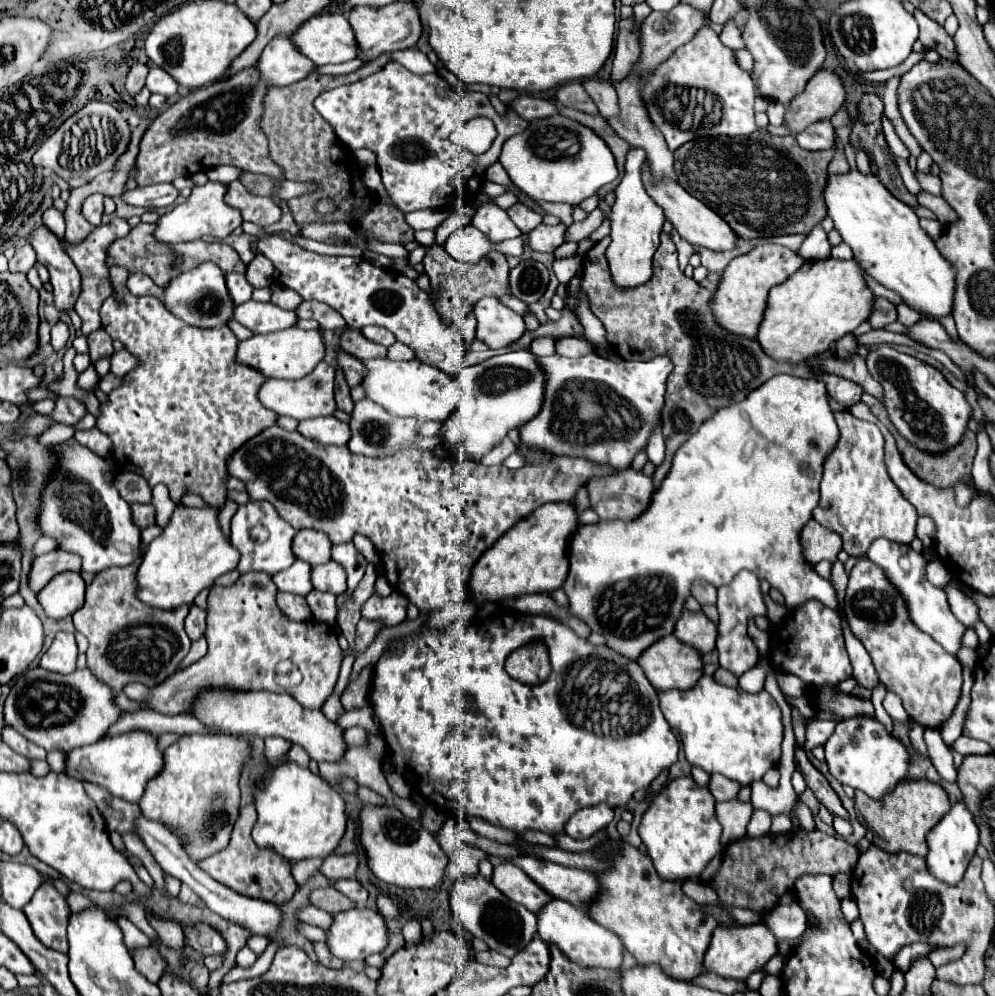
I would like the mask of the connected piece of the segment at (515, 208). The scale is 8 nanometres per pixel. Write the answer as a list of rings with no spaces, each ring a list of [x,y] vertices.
[[[517,202],[507,210],[507,216],[513,220],[513,224],[521,230],[521,234],[529,234],[533,228],[537,228],[541,224],[541,214],[527,208],[525,204]]]

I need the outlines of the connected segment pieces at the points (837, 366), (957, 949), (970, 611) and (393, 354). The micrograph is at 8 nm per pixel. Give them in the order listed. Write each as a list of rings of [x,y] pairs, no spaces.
[[[853,354],[849,356],[847,360],[841,360],[841,358],[823,358],[821,360],[821,370],[829,372],[829,374],[837,374],[837,376],[843,376],[847,380],[853,380],[857,384],[863,386],[863,390],[867,394],[873,394],[875,398],[883,398],[881,396],[881,386],[871,378],[871,374],[867,372],[865,368],[865,360],[859,356],[859,354]]]
[[[958,944],[952,948],[939,949],[936,952],[931,953],[928,958],[935,968],[938,968],[949,961],[960,959],[963,956],[965,950],[966,946],[964,944]]]
[[[947,582],[943,586],[945,594],[947,594],[947,602],[949,602],[949,608],[951,612],[955,614],[955,618],[959,618],[967,628],[973,628],[973,624],[979,620],[979,612],[977,612],[977,606],[971,598],[967,598],[955,582]]]
[[[395,342],[393,346],[389,346],[389,348],[387,348],[387,356],[389,356],[391,360],[413,360],[413,358],[415,358],[413,350],[407,348],[407,346],[403,346],[401,342]]]

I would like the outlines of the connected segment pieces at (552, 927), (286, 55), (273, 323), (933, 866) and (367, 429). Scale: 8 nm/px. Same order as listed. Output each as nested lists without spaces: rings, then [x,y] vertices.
[[[551,898],[547,904],[541,906],[537,912],[537,934],[547,942],[557,946],[571,962],[585,966],[585,968],[607,968],[607,970],[619,970],[623,960],[623,944],[619,942],[617,934],[611,934],[611,930],[599,926],[595,920],[591,920],[587,914],[575,910],[569,902]]]
[[[277,34],[259,58],[259,72],[267,86],[287,86],[315,72],[315,64],[299,54],[293,36]]]
[[[249,300],[243,306],[237,306],[233,312],[233,318],[255,334],[285,330],[297,322],[295,312],[279,310],[279,306],[271,302],[255,302],[255,300]]]
[[[957,802],[951,806],[951,810],[939,820],[939,824],[927,834],[927,844],[929,844],[929,854],[927,854],[927,866],[935,878],[955,884],[963,878],[969,860],[975,856],[977,844],[979,844],[979,828],[973,820],[973,814],[967,810],[965,802]]]
[[[365,398],[365,400],[355,402],[349,426],[351,426],[351,440],[347,442],[347,448],[351,452],[355,452],[359,456],[367,456],[367,458],[387,458],[393,452],[407,448],[415,442],[419,420],[393,416],[387,410],[383,410],[379,404]]]

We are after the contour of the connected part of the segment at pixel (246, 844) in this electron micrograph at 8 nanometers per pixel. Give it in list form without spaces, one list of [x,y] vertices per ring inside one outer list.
[[[249,804],[247,808],[241,810],[241,814],[233,826],[229,846],[225,850],[201,860],[199,866],[203,870],[207,870],[207,874],[211,874],[211,878],[215,878],[217,882],[223,882],[225,886],[229,886],[231,890],[235,890],[243,896],[261,898],[271,904],[283,904],[283,900],[291,900],[293,892],[297,890],[297,882],[291,874],[291,864],[285,858],[279,858],[277,854],[267,854],[267,850],[259,850],[251,842],[251,826],[253,824],[255,824],[255,810],[253,810],[253,804]]]

